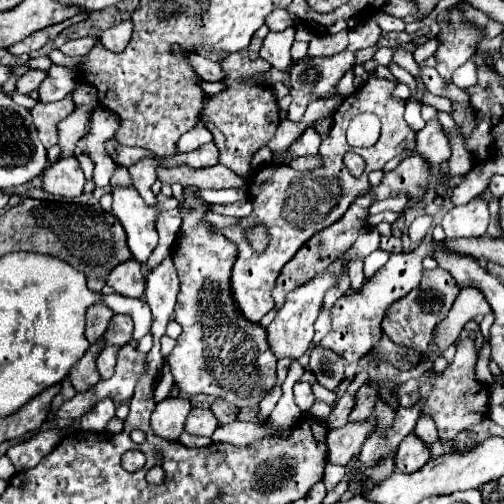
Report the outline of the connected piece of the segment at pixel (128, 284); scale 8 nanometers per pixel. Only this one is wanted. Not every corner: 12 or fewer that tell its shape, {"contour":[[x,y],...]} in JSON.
{"contour":[[136,260],[118,264],[106,284],[116,294],[142,298],[146,274]]}

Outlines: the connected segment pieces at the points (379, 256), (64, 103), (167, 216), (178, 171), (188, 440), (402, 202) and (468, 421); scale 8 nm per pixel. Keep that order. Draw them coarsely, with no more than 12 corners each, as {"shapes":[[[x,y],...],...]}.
{"shapes":[[[372,252],[364,258],[364,276],[370,278],[388,262],[388,252]],[[72,94],[32,108],[44,148],[58,142],[56,124],[72,112]],[[178,210],[158,216],[158,246],[146,260],[154,270],[172,252],[182,218]],[[226,166],[158,168],[158,180],[199,189],[248,188]],[[185,431],[179,442],[189,448],[213,443],[210,437],[195,436]],[[404,196],[392,200],[378,200],[368,208],[368,214],[384,210],[402,212]],[[474,340],[436,374],[422,414],[452,440],[488,416],[488,388],[476,380]]]}

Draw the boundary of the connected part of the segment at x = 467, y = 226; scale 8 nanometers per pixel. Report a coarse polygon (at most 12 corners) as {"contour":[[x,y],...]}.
{"contour":[[480,198],[442,218],[448,238],[484,236],[488,204]]}

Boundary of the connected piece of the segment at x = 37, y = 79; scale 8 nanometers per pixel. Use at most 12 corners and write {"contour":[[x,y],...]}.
{"contour":[[28,68],[18,80],[18,92],[28,94],[46,78],[44,70]]}

